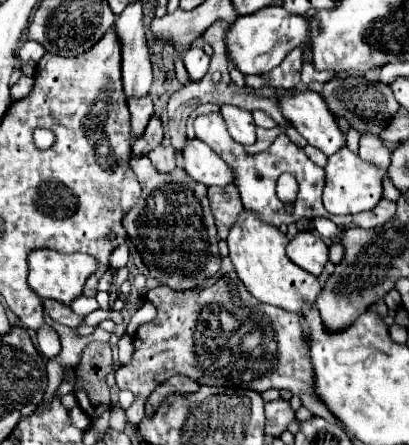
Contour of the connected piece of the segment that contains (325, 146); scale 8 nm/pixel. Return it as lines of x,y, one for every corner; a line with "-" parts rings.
286,91
286,95
280,95
278,105
286,121
322,153
332,155
346,145
346,137
340,133
336,119
316,91

